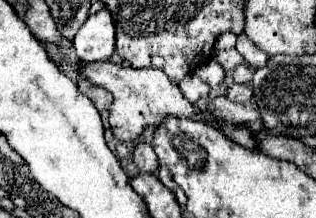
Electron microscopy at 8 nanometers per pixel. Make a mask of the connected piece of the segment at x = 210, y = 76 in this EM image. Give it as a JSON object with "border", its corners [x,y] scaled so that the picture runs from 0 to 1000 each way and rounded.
{"border":[[[658,271],[652,289],[639,289],[627,307],[627,344],[665,390],[665,399],[690,399],[709,362],[709,317],[684,271]]]}

